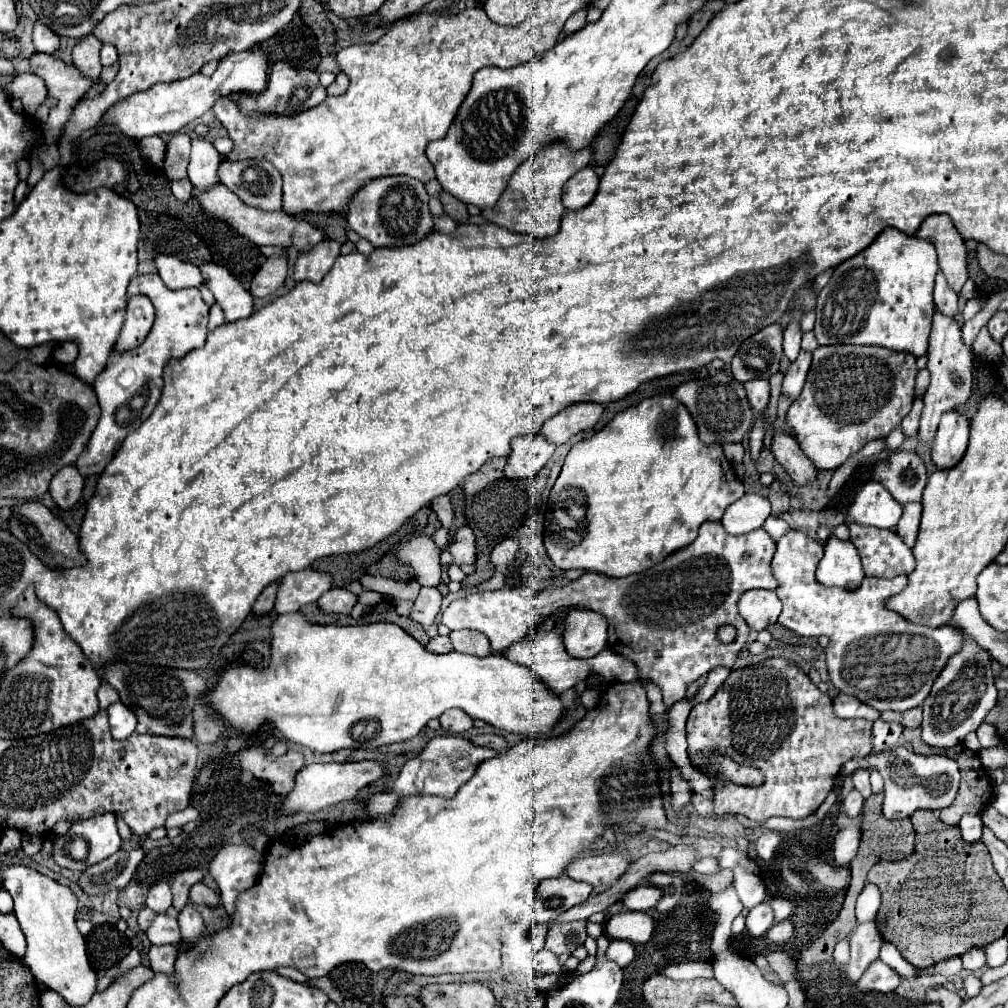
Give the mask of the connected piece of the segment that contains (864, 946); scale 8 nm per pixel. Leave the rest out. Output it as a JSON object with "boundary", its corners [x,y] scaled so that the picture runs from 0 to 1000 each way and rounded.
{"boundary":[[[866,915],[862,917],[852,917],[848,925],[842,931],[844,935],[844,954],[836,958],[836,968],[844,974],[850,974],[854,966],[860,962],[860,958],[872,950],[872,940],[874,940],[874,927]]]}

